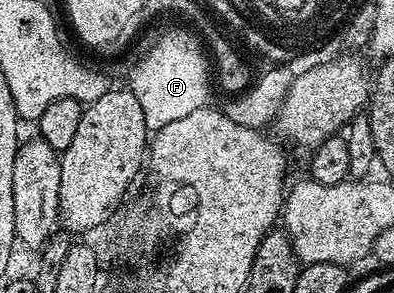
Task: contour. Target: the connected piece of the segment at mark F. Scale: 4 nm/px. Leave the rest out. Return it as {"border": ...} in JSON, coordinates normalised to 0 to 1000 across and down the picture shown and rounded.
{"border":[[[434,102],[414,116],[373,171],[373,188],[332,239],[327,304],[348,345],[358,352],[358,382],[368,382],[368,423],[376,447],[391,451],[419,437],[419,423],[439,423],[439,410],[459,410],[459,396],[480,396],[480,382],[500,382],[500,369],[528,358],[536,321],[538,256],[530,246],[530,198],[515,188],[505,143],[475,102]]]}

